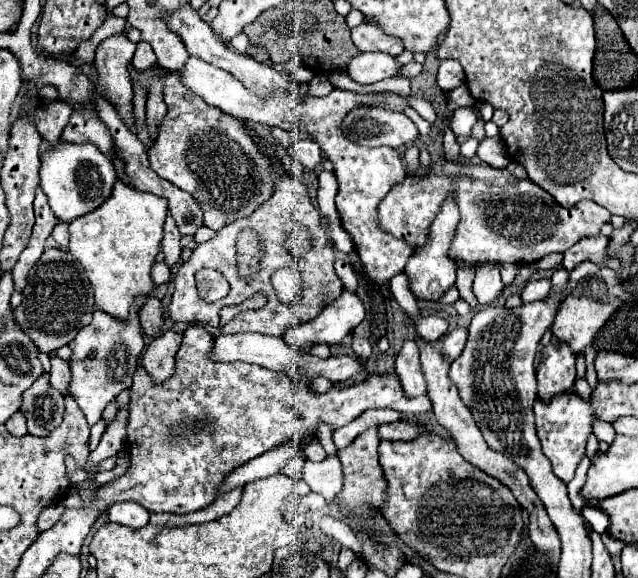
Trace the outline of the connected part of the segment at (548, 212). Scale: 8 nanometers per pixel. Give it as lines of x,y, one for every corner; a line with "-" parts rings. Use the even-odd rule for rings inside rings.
436,162
424,176
406,176
402,184
396,184
386,198
378,206
380,226
386,232
392,232
394,236
402,238
412,248
422,248
428,242
428,230
432,220
442,208
442,202
446,198
456,198
460,208
460,222
454,230
454,240
450,244
448,256
452,256
454,262
466,264
466,266
480,266
486,262
492,264
532,264
544,258
550,252
566,252
570,246
574,246
582,236
596,236
600,232
600,226
608,222
610,212
606,208
600,208
598,204
592,204
590,200
584,200
576,206
562,208
546,190
542,190
532,180
524,178
518,180
512,176
506,168
492,168
488,164
460,164
460,162

